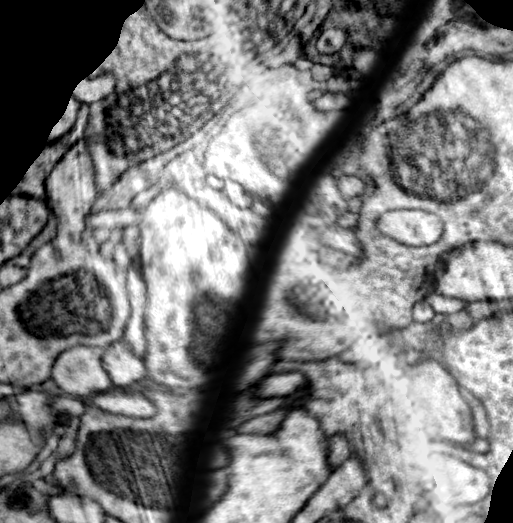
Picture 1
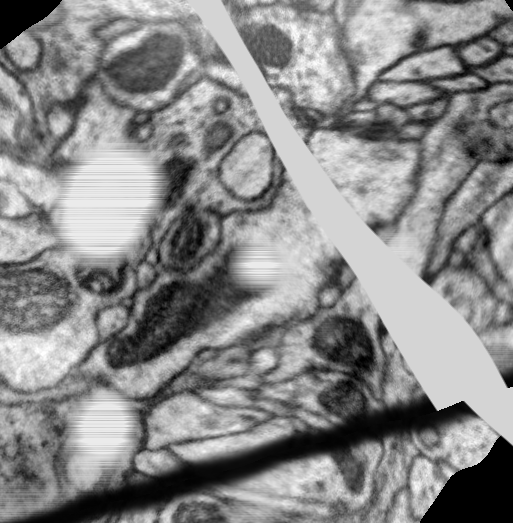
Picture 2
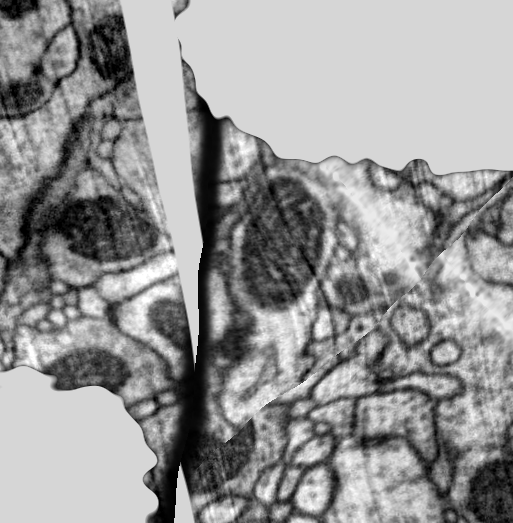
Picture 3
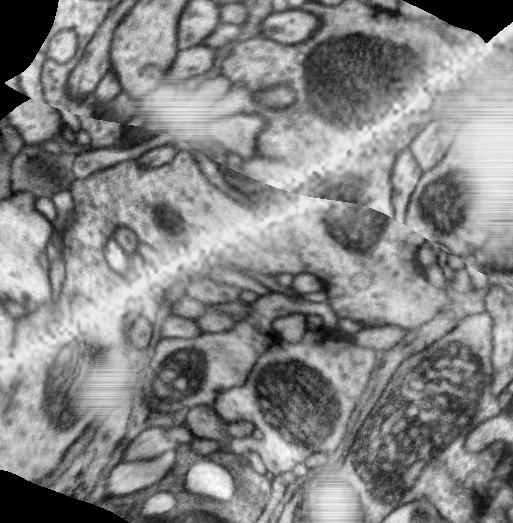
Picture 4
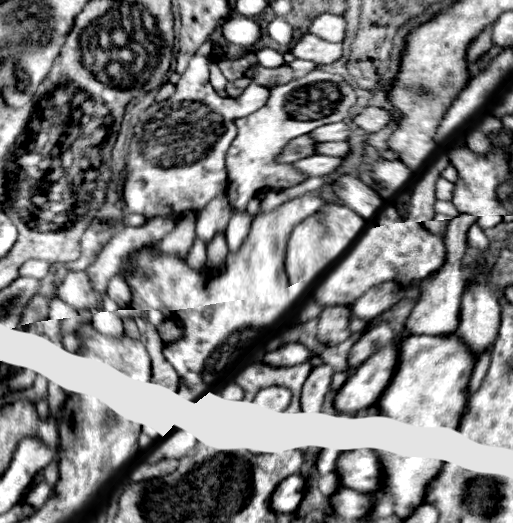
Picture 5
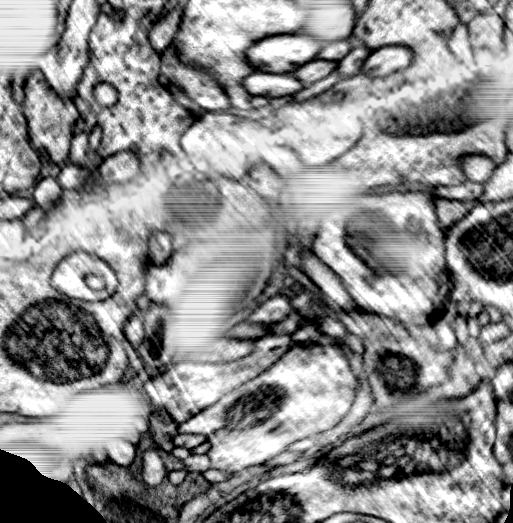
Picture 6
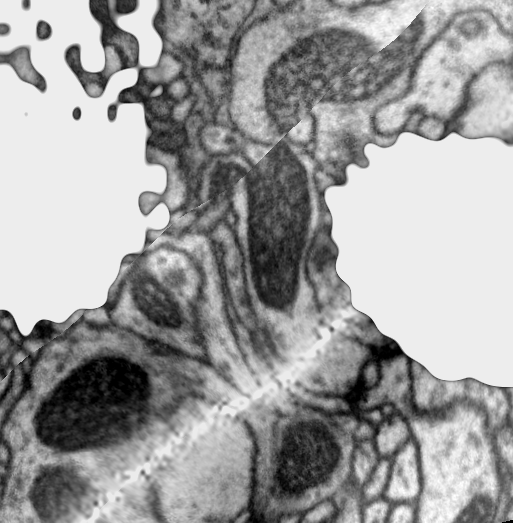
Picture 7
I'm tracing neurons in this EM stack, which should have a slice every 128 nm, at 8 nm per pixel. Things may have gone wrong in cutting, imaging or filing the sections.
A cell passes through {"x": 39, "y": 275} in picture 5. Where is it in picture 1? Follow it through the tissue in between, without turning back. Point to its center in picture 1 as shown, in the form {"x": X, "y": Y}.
{"x": 71, "y": 295}

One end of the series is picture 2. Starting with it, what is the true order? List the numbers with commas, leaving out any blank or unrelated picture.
2, 7, 3, 6, 1, 4, 5

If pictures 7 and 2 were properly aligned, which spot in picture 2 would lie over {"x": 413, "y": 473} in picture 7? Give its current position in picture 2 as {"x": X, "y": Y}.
{"x": 408, "y": 60}

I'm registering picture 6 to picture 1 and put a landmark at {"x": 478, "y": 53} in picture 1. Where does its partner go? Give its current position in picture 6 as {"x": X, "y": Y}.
{"x": 17, "y": 417}

